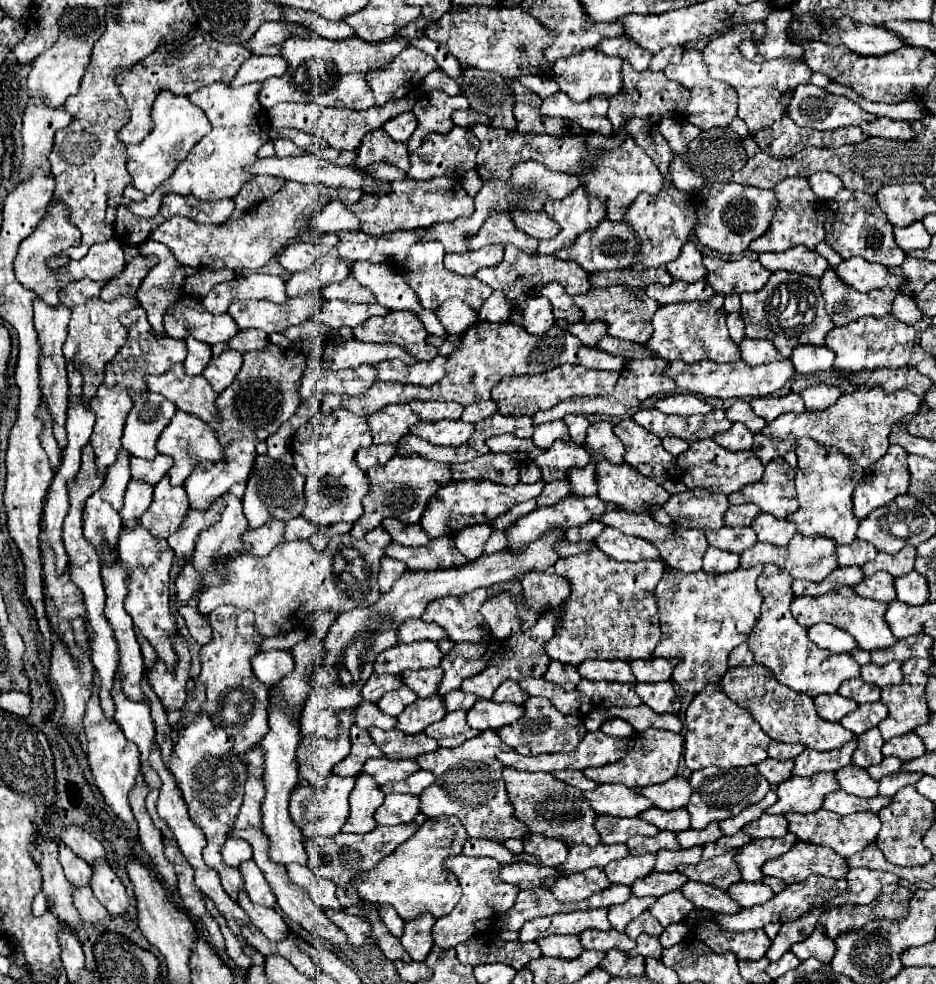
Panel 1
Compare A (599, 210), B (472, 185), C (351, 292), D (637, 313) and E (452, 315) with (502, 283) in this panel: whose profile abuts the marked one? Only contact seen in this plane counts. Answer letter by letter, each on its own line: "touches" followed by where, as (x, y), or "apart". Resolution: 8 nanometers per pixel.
A: touches (545, 254)
B: apart
C: apart
D: touches (581, 293)
E: apart

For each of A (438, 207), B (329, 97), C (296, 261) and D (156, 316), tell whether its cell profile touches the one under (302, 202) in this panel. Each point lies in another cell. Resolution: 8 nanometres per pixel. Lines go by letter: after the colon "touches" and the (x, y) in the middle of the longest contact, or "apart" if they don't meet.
A: touches (357, 201)
B: apart
C: touches (284, 247)
D: touches (169, 250)

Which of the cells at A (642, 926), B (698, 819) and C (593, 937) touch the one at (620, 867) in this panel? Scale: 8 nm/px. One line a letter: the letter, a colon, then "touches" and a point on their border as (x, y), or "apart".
A: apart
B: apart
C: apart

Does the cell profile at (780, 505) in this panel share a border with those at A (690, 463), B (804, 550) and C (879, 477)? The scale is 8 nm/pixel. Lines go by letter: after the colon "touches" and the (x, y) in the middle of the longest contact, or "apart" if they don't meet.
A: touches (750, 484)
B: apart
C: apart

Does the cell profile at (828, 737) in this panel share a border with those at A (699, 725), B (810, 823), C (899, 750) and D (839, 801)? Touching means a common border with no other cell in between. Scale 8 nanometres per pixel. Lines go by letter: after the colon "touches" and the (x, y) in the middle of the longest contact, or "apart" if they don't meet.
A: touches (746, 709)
B: apart
C: apart
D: apart

